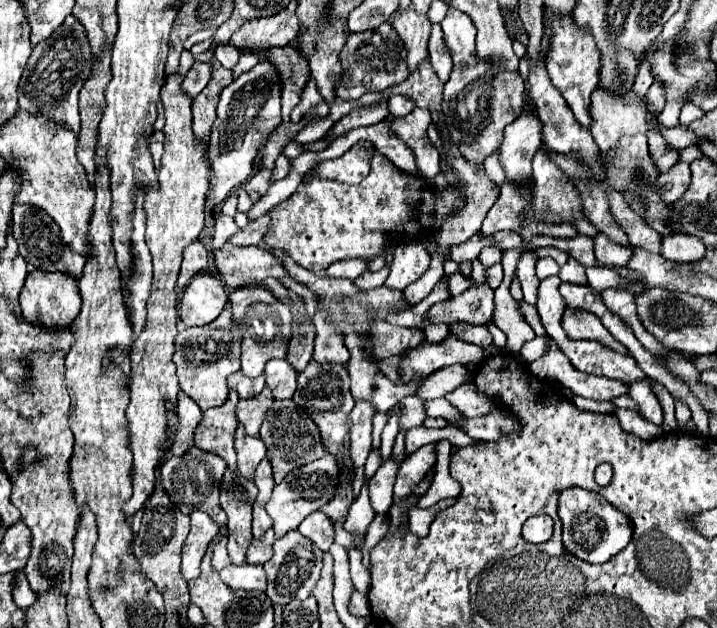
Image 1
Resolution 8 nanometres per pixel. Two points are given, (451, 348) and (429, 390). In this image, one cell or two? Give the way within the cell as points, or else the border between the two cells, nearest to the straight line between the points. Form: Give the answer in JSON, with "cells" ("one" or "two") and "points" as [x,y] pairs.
{"cells":"two","points":[[424,379],[450,365],[462,364],[467,366]]}

